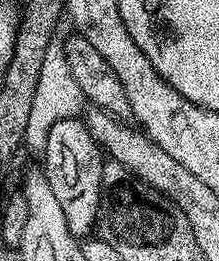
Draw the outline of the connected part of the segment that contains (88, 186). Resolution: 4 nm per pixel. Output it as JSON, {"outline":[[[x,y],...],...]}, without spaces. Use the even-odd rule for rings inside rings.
{"outline":[[[75,117],[56,121],[56,125],[48,129],[45,159],[46,180],[48,185],[52,185],[52,194],[60,201],[60,209],[64,209],[68,229],[79,237],[89,236],[95,230],[98,221],[98,206],[102,200],[102,165],[104,162],[102,148],[88,133],[85,122]]]}

